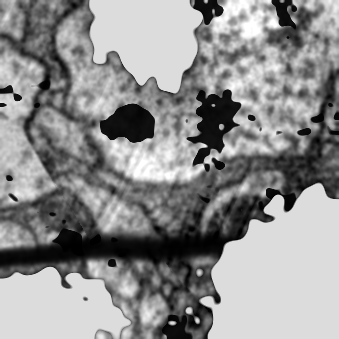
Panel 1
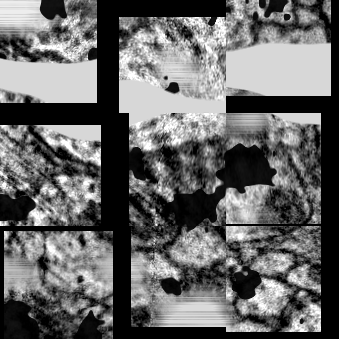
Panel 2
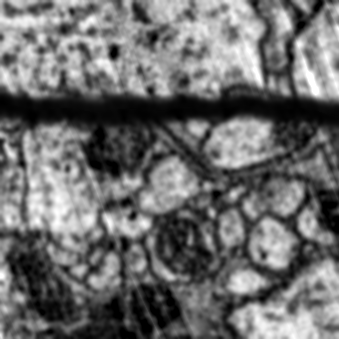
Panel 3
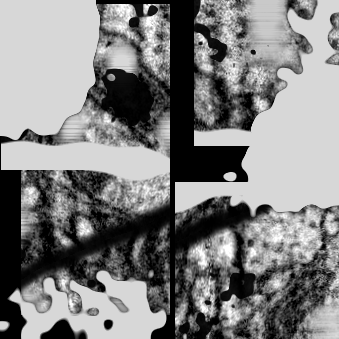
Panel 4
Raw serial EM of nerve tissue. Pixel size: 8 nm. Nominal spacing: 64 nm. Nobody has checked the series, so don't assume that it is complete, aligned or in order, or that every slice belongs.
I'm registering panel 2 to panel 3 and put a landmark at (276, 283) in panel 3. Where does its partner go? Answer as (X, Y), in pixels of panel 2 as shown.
(265, 325)

